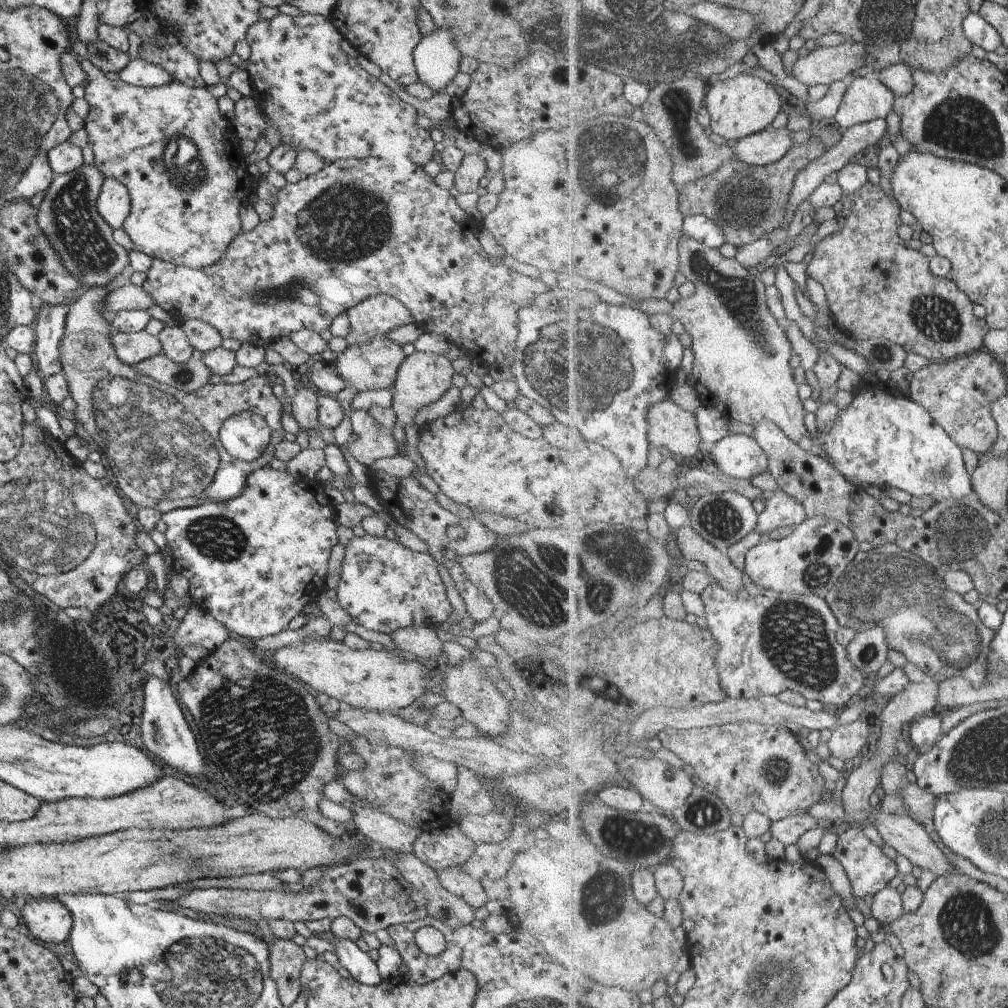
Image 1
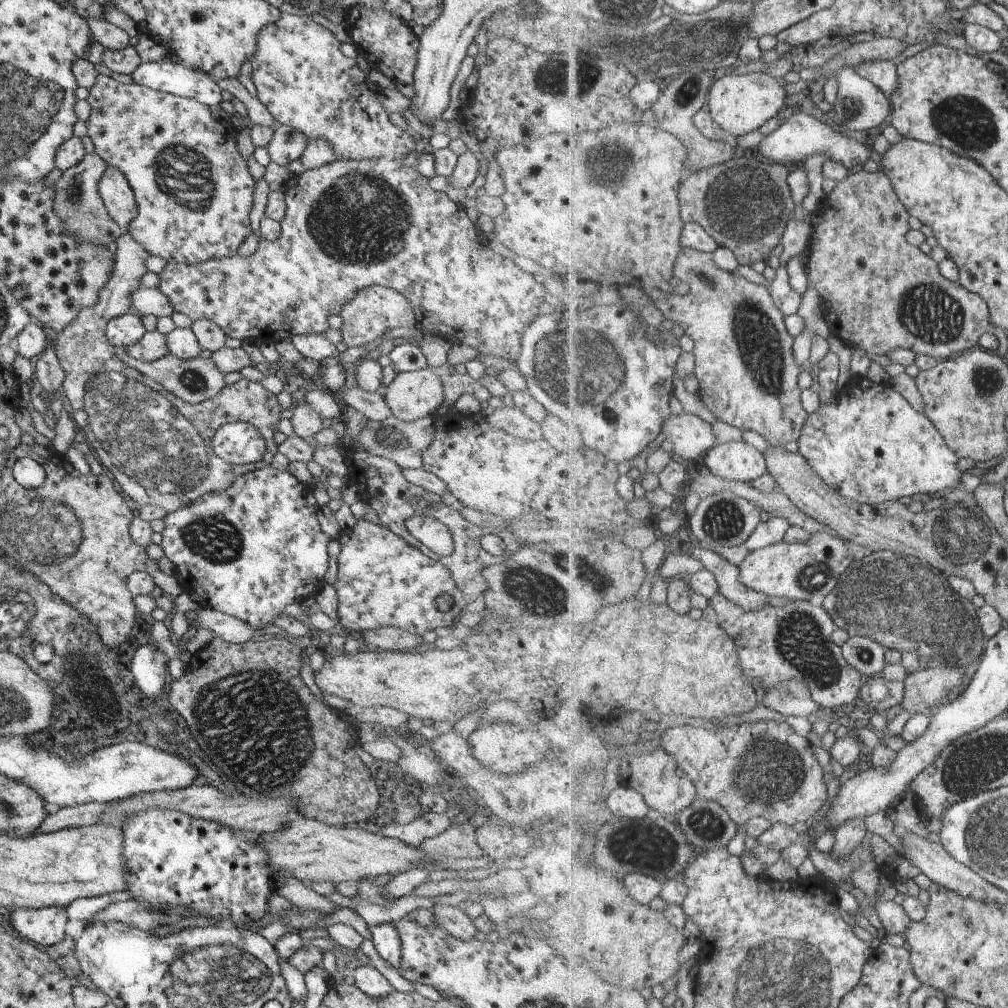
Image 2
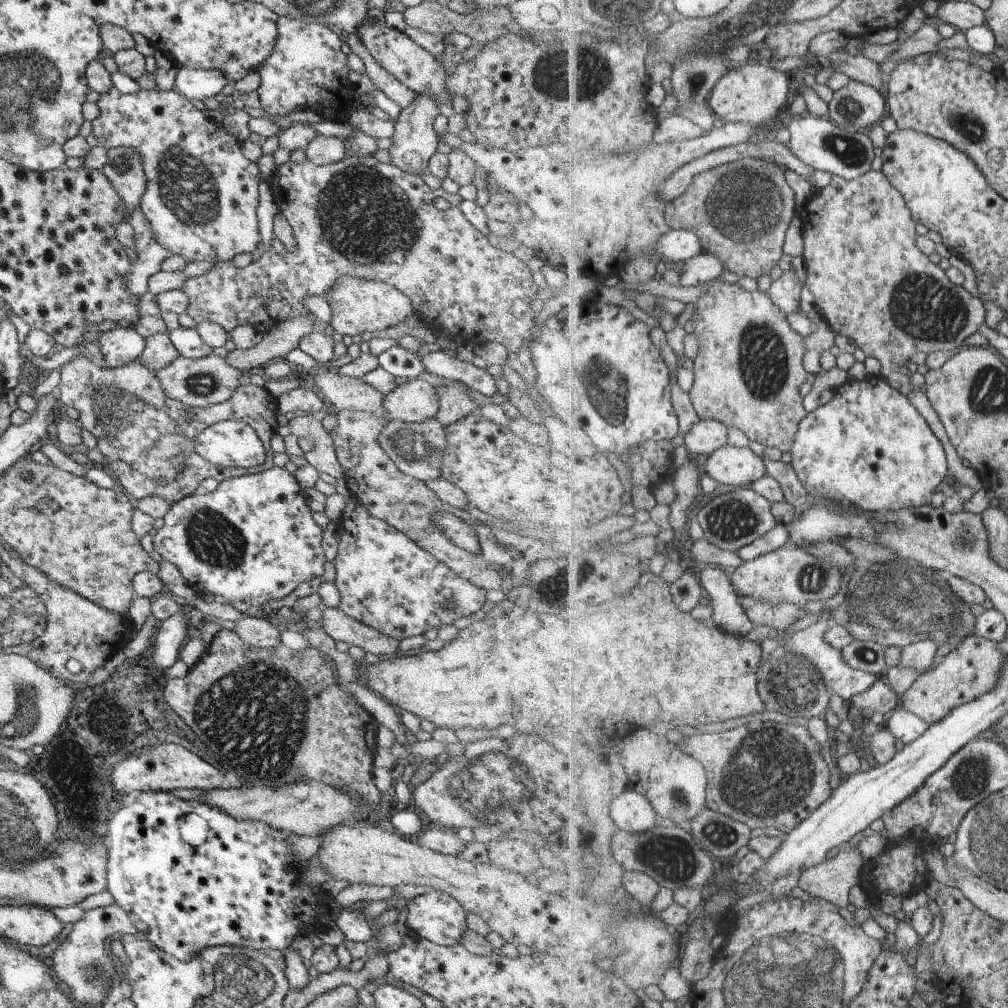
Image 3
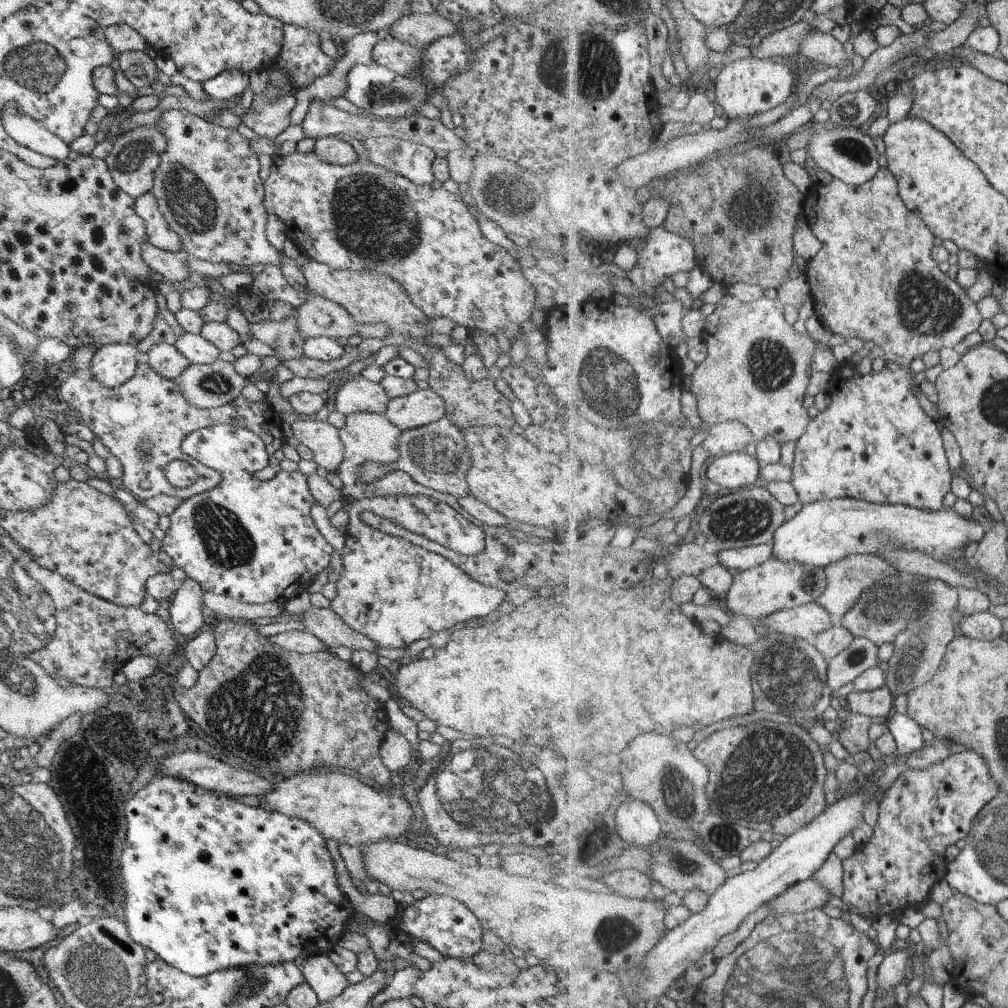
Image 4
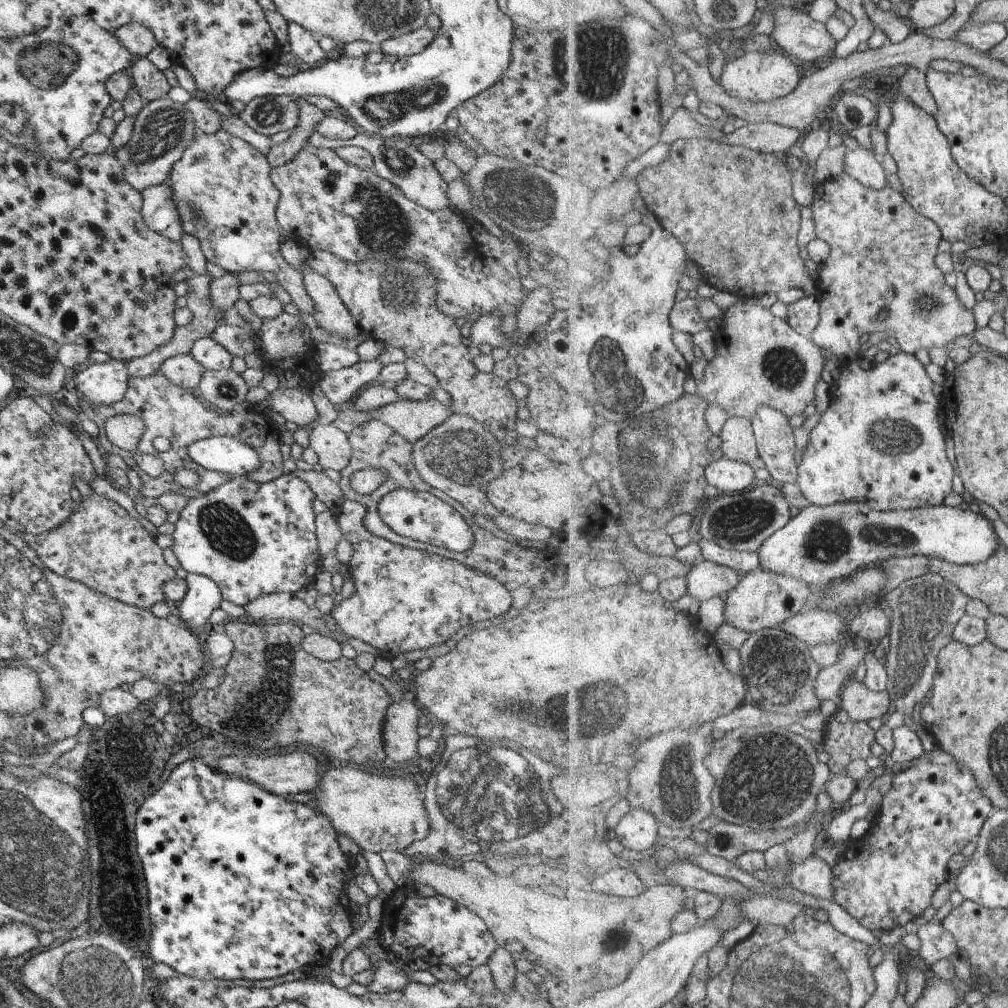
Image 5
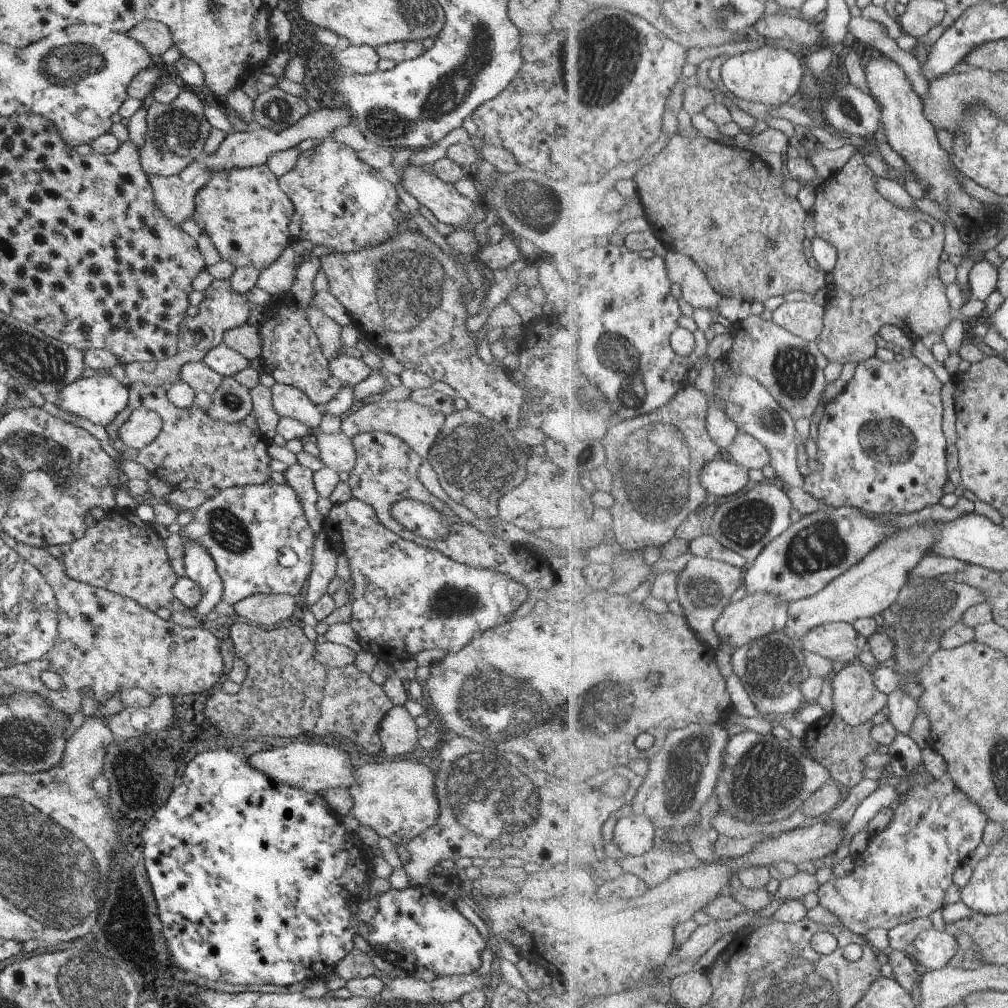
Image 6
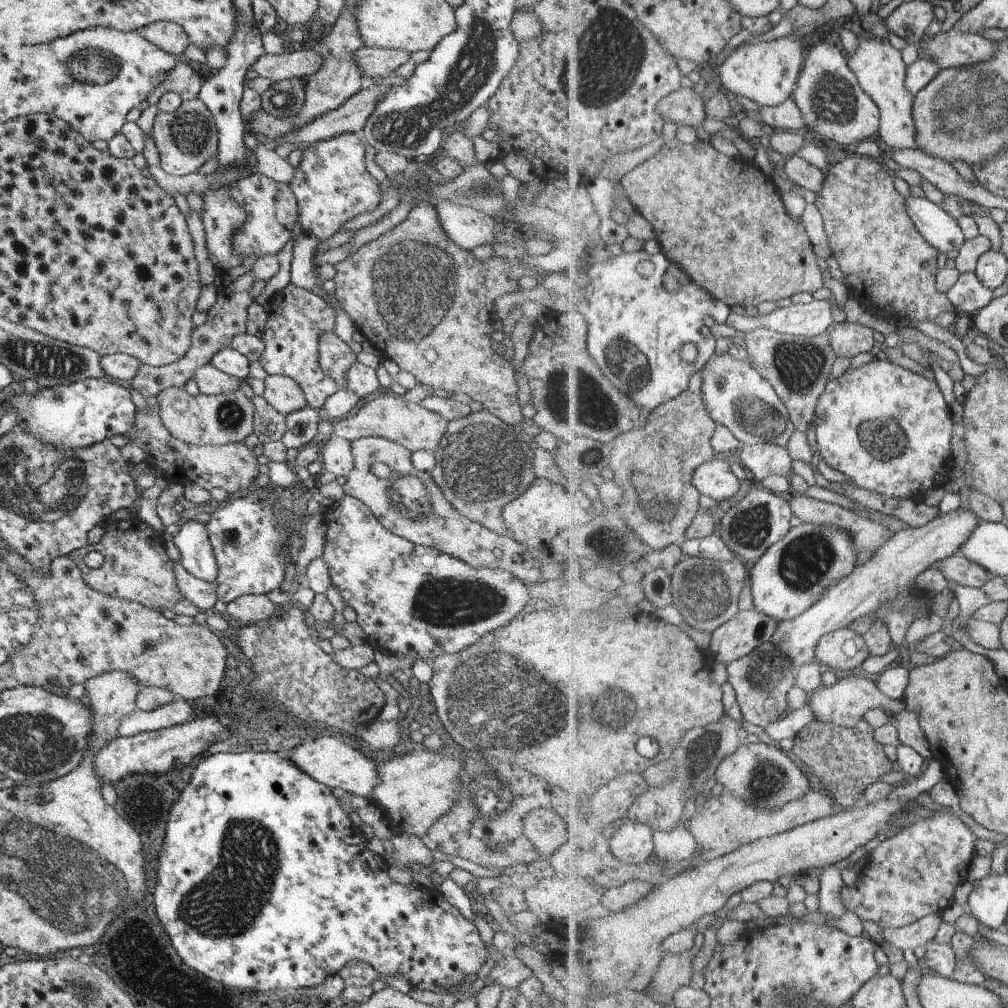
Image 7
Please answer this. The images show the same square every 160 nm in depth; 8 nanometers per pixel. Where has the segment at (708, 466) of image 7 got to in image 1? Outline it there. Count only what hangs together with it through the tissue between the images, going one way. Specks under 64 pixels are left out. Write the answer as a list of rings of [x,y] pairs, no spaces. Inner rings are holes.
[[[747,434],[727,435],[718,443],[709,446],[705,457],[709,458],[721,473],[735,478],[751,480],[754,476],[769,472],[770,460],[768,456],[765,454],[762,446],[759,446],[757,439],[754,436],[747,436]]]

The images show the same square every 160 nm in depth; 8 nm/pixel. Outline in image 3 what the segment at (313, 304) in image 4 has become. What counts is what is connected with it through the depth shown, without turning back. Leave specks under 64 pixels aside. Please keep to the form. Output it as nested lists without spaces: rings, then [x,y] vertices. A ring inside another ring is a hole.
[[[312,312],[275,322],[262,332],[262,339],[255,346],[247,350],[234,349],[229,351],[225,360],[227,364],[243,372],[243,370],[263,367],[267,360],[284,358],[287,352],[298,346],[301,337],[315,332],[315,320],[326,323],[326,321],[317,319]]]

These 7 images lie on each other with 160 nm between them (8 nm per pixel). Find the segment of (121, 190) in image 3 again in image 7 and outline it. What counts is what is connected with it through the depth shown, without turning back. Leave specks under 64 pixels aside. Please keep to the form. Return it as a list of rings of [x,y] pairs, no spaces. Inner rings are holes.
[[[185,99],[171,113],[158,112],[152,124],[150,138],[158,152],[160,167],[170,175],[180,177],[195,173],[209,158],[216,156],[218,130],[209,110],[197,99]]]

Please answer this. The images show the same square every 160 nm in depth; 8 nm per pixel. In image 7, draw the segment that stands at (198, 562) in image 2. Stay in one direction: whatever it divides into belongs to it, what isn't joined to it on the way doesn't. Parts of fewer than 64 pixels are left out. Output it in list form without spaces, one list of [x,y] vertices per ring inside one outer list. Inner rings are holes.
[[[269,484],[263,488],[254,488],[230,496],[223,502],[222,507],[210,514],[210,520],[204,524],[212,555],[218,568],[215,578],[216,594],[221,602],[234,601],[241,595],[263,595],[274,588],[282,588],[289,579],[289,575],[292,573],[292,567],[289,564],[297,557],[301,544],[299,544],[299,536],[291,528],[293,526],[291,514],[279,504],[279,493],[280,490]],[[283,547],[290,550],[287,555],[282,554]]]

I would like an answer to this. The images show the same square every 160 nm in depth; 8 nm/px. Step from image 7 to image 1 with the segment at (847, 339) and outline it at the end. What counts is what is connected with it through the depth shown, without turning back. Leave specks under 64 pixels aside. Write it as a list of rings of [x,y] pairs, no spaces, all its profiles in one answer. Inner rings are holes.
[[[868,182],[865,187],[849,195],[854,201],[854,205],[850,210],[848,216],[844,218],[843,229],[826,236],[822,241],[816,244],[814,255],[807,264],[805,274],[808,281],[814,281],[820,287],[825,290],[825,301],[830,306],[832,317],[837,326],[841,328],[847,336],[853,336],[857,339],[871,339],[873,337],[880,339],[887,339],[891,342],[896,342],[901,346],[904,346],[909,353],[917,353],[925,358],[928,358],[931,362],[950,361],[951,359],[962,357],[972,353],[973,350],[979,350],[981,346],[984,346],[984,338],[986,334],[990,332],[990,327],[985,318],[980,319],[973,314],[973,308],[975,303],[971,300],[971,297],[960,289],[960,286],[951,277],[939,277],[930,269],[930,258],[921,254],[917,249],[909,248],[905,241],[898,235],[898,228],[901,226],[901,210],[898,200],[893,196],[887,194],[885,190],[878,184],[872,184]]]

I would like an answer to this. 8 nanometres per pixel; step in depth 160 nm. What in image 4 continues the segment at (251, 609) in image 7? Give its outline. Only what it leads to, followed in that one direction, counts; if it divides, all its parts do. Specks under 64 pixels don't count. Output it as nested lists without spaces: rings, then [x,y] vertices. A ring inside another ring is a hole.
[[[307,608],[298,617],[304,630],[316,636],[329,647],[346,646],[349,650],[373,651],[376,644],[366,636],[351,630],[330,608]]]

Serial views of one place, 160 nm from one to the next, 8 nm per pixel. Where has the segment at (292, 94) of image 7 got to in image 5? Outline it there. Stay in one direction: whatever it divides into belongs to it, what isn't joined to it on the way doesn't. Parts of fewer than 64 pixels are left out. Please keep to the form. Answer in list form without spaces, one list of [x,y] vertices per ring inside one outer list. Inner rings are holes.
[[[267,95],[252,98],[238,117],[256,133],[272,136],[282,130],[291,130],[297,124],[299,107],[290,95]]]

